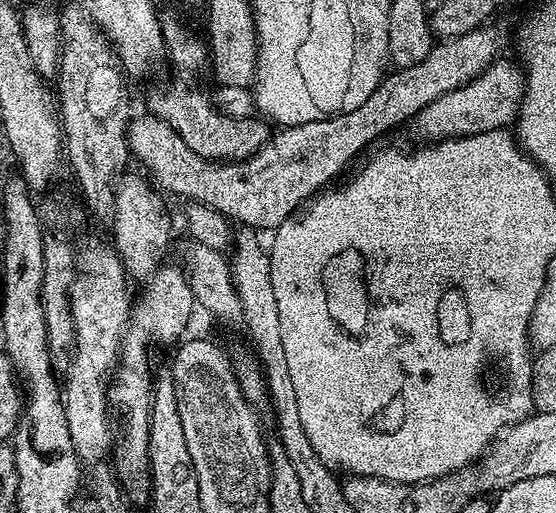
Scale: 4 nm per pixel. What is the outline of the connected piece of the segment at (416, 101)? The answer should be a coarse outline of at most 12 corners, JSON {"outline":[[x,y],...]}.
{"outline":[[489,22],[389,71],[362,106],[281,127],[245,160],[202,158],[131,117],[165,193],[275,230],[367,144],[496,63]]}

